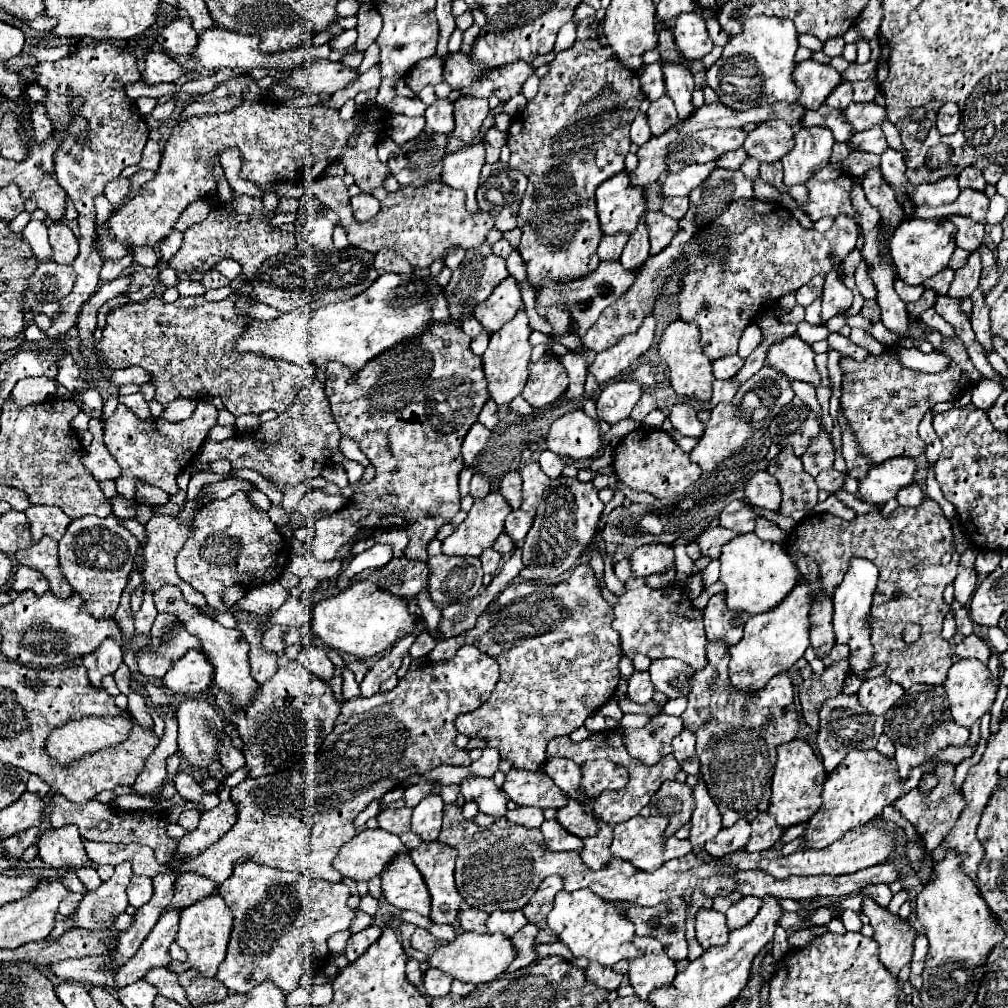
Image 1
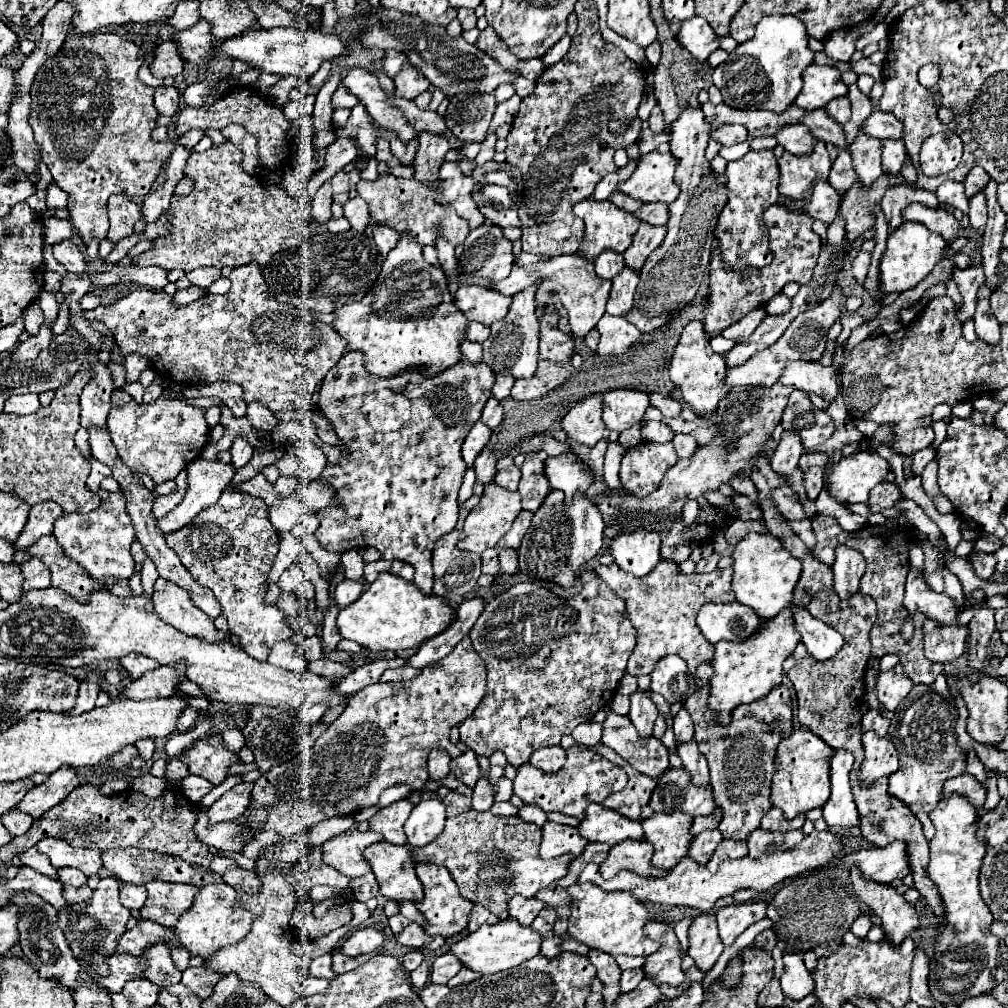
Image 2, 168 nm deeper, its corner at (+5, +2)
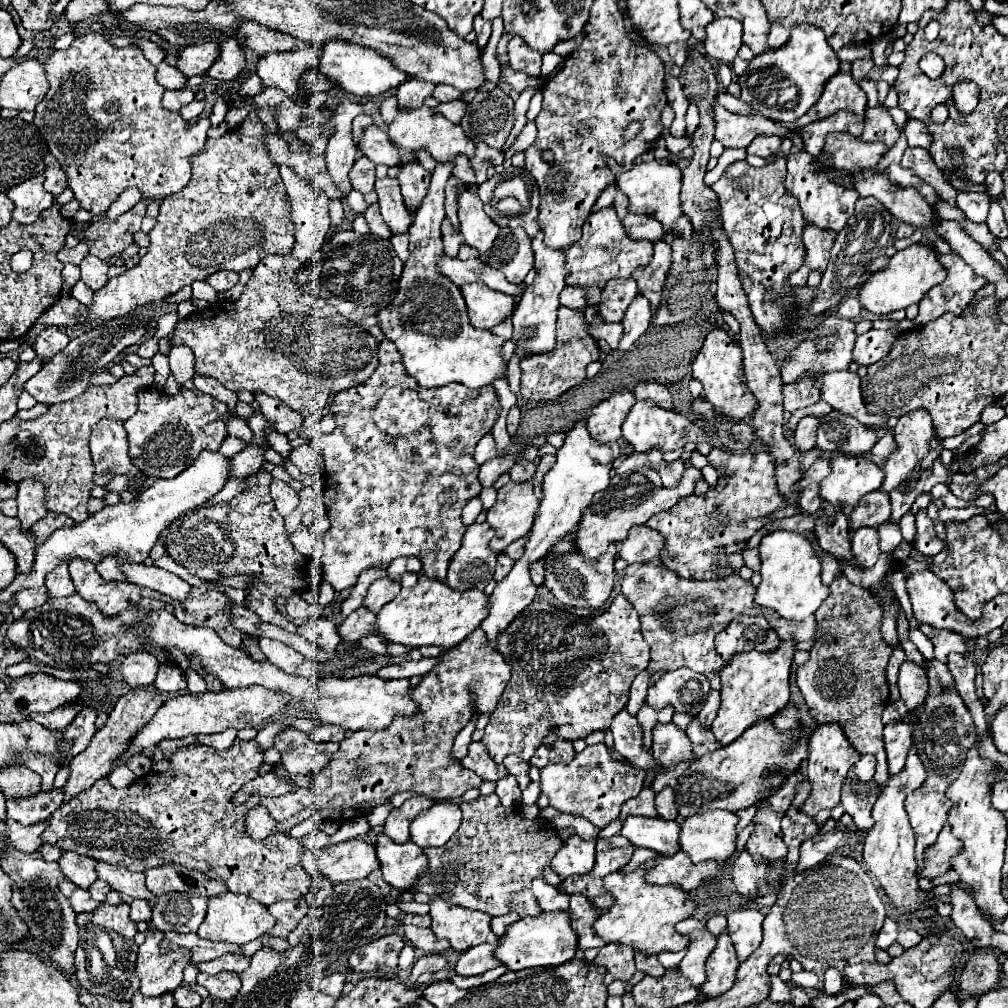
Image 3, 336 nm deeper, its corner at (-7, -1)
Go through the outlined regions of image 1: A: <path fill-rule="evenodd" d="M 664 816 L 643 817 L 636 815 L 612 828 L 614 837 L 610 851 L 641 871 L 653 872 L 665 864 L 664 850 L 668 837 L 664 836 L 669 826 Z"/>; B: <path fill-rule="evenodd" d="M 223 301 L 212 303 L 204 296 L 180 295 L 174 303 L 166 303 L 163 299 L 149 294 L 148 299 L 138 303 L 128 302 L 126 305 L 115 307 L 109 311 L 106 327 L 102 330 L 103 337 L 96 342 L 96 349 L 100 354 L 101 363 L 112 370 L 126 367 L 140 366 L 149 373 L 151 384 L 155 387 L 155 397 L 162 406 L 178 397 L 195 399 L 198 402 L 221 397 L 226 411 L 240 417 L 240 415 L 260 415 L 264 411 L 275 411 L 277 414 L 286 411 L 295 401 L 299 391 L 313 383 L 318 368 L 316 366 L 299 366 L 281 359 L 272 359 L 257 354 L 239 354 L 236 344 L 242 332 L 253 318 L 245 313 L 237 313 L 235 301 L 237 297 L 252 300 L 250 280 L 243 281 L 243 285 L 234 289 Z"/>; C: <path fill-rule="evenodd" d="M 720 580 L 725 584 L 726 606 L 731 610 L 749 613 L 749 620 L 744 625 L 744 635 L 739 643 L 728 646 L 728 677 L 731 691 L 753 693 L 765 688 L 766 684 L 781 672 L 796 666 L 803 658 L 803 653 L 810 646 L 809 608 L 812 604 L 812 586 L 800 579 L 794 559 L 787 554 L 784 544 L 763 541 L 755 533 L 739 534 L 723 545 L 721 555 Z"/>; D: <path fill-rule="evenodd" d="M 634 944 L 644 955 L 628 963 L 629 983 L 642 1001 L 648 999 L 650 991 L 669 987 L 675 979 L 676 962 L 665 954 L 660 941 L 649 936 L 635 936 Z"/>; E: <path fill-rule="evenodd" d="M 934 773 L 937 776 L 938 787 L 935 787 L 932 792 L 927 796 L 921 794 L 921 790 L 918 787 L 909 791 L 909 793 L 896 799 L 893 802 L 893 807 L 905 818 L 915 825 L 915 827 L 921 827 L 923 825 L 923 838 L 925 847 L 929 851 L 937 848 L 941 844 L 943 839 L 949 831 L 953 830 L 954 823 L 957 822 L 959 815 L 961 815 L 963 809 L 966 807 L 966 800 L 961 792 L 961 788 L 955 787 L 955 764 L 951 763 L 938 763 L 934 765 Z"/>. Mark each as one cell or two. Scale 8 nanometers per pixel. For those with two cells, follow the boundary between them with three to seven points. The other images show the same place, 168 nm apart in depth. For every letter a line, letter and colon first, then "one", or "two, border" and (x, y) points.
A: one
B: one
C: two, border (800, 579), (780, 603), (768, 611), (750, 616)
D: one
E: one

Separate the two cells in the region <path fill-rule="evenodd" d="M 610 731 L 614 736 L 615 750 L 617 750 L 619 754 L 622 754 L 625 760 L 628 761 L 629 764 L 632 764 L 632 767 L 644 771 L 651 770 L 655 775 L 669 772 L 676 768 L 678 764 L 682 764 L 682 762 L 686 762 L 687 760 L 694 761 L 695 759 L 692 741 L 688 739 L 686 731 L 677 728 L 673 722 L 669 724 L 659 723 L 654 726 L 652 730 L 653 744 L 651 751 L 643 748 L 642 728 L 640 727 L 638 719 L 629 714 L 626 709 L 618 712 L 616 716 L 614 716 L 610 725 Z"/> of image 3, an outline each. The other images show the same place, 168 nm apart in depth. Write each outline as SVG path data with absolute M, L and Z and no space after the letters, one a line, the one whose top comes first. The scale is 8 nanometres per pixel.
M626 709L614 716L610 731L614 736L615 750L622 754L625 760L632 764L632 767L644 771L651 770L655 775L669 772L658 765L651 751L643 748L642 728L638 719L629 714Z
M673 722L656 724L652 730L652 740L653 759L668 771L682 762L695 759L692 741L688 739L686 731L677 728Z

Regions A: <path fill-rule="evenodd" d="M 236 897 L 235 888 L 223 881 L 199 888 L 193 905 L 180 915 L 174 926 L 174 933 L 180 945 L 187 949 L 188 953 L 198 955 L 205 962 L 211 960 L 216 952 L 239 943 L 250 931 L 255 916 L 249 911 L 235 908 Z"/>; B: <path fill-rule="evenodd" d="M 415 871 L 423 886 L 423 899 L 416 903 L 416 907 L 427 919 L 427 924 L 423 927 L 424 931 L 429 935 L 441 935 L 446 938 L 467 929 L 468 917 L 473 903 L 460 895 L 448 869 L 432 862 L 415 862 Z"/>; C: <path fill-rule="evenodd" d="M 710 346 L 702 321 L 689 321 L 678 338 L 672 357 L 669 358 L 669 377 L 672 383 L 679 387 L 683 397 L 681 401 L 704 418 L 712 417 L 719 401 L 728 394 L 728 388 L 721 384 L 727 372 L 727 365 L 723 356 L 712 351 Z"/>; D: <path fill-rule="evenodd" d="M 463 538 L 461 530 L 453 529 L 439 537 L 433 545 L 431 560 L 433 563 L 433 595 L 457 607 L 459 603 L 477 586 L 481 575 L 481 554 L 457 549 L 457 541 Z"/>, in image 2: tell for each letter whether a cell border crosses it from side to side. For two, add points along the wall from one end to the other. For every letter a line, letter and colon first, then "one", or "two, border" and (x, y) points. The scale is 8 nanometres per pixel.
A: one
B: one
C: one
D: one

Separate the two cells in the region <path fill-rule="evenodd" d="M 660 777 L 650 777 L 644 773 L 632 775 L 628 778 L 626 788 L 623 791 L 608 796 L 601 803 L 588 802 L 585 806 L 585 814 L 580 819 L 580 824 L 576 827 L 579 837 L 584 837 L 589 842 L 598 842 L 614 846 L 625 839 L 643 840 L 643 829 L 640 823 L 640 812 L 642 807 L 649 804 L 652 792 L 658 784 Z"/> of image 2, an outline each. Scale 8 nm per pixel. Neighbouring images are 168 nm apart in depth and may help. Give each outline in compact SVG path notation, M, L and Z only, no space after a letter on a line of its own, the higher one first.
M644 773L632 775L628 778L626 788L623 791L608 796L601 805L606 809L616 810L616 813L628 819L639 820L642 807L649 804L659 778L650 777Z
M588 802L585 814L576 827L579 837L589 842L598 842L614 846L625 839L643 840L640 820L632 820L606 809L601 803Z

